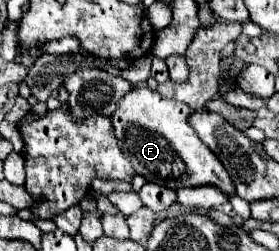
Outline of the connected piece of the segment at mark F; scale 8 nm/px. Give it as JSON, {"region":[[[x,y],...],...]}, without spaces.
{"region":[[[134,87],[118,101],[110,121],[122,153],[132,163],[136,173],[146,177],[146,181],[170,189],[212,183],[232,195],[234,185],[230,183],[230,175],[218,157],[214,157],[214,153],[210,153],[210,149],[206,149],[206,145],[200,141],[198,133],[190,125],[190,115],[192,109],[184,103],[166,99],[148,87]]]}

